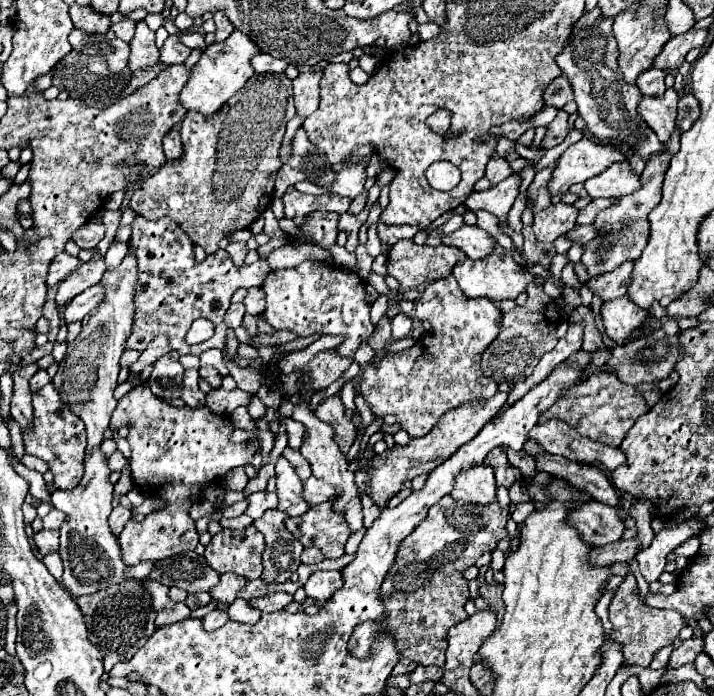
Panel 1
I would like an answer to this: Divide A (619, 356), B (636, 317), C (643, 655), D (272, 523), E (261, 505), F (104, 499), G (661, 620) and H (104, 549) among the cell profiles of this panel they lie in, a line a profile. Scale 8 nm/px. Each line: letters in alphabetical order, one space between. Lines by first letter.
A
B
C G
D
E
F H

